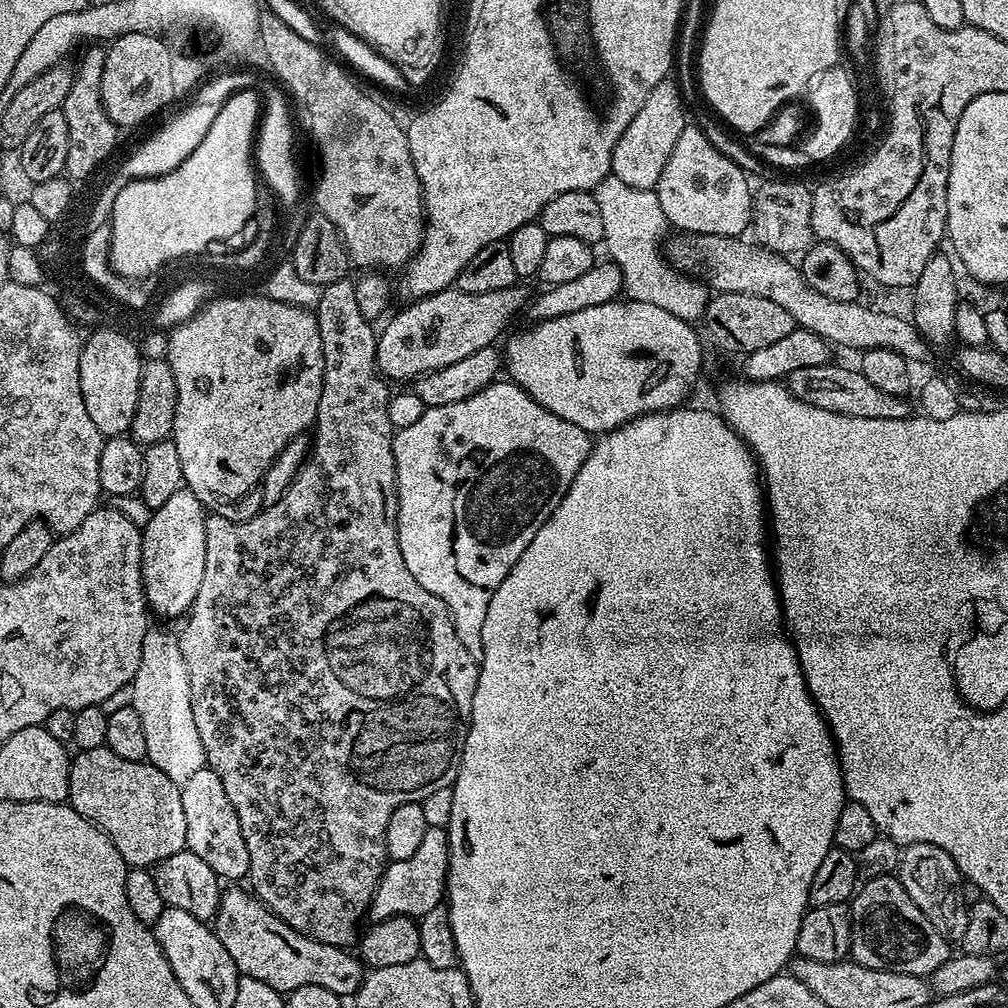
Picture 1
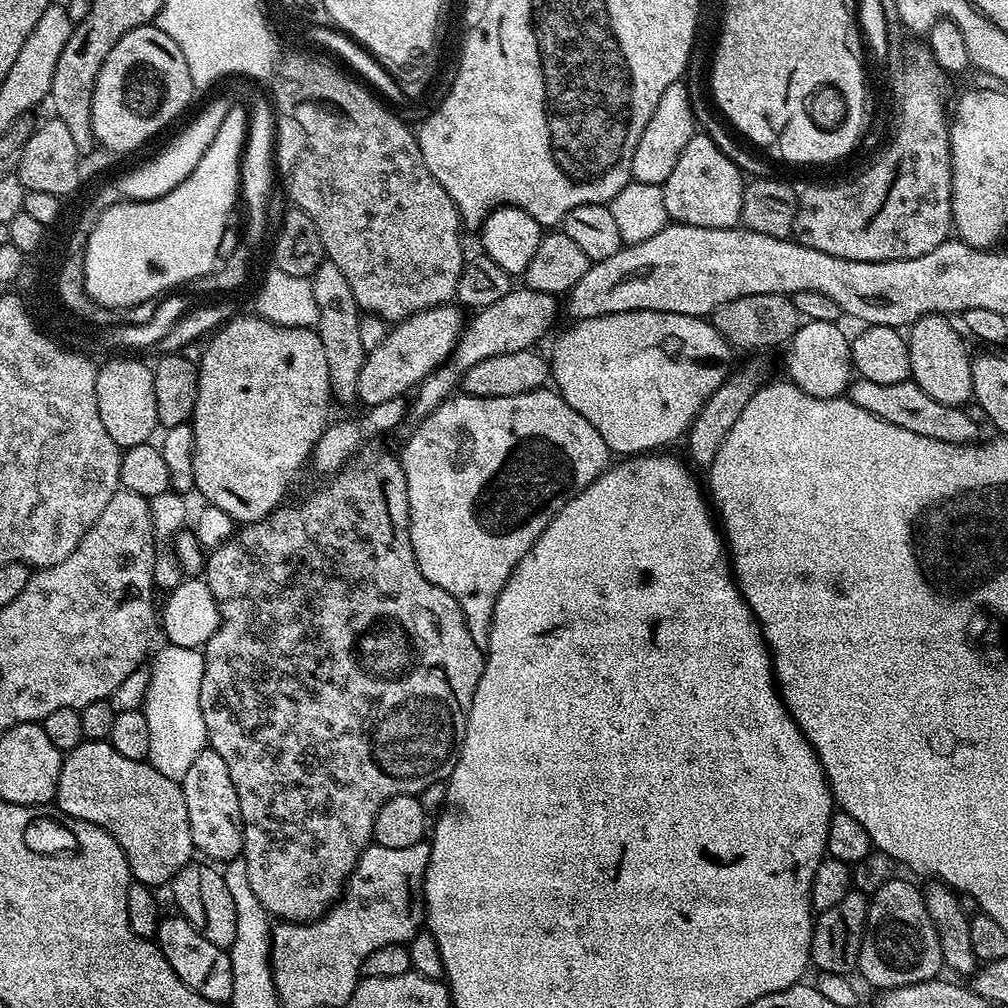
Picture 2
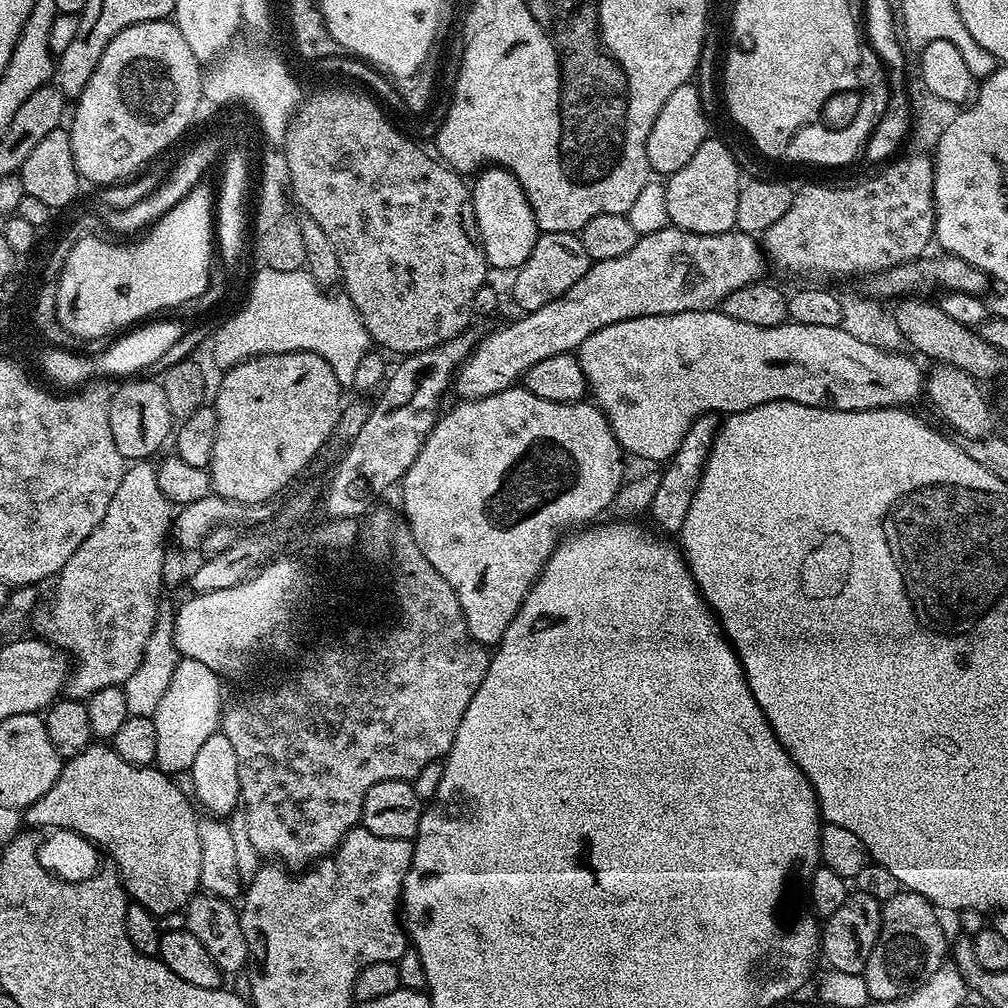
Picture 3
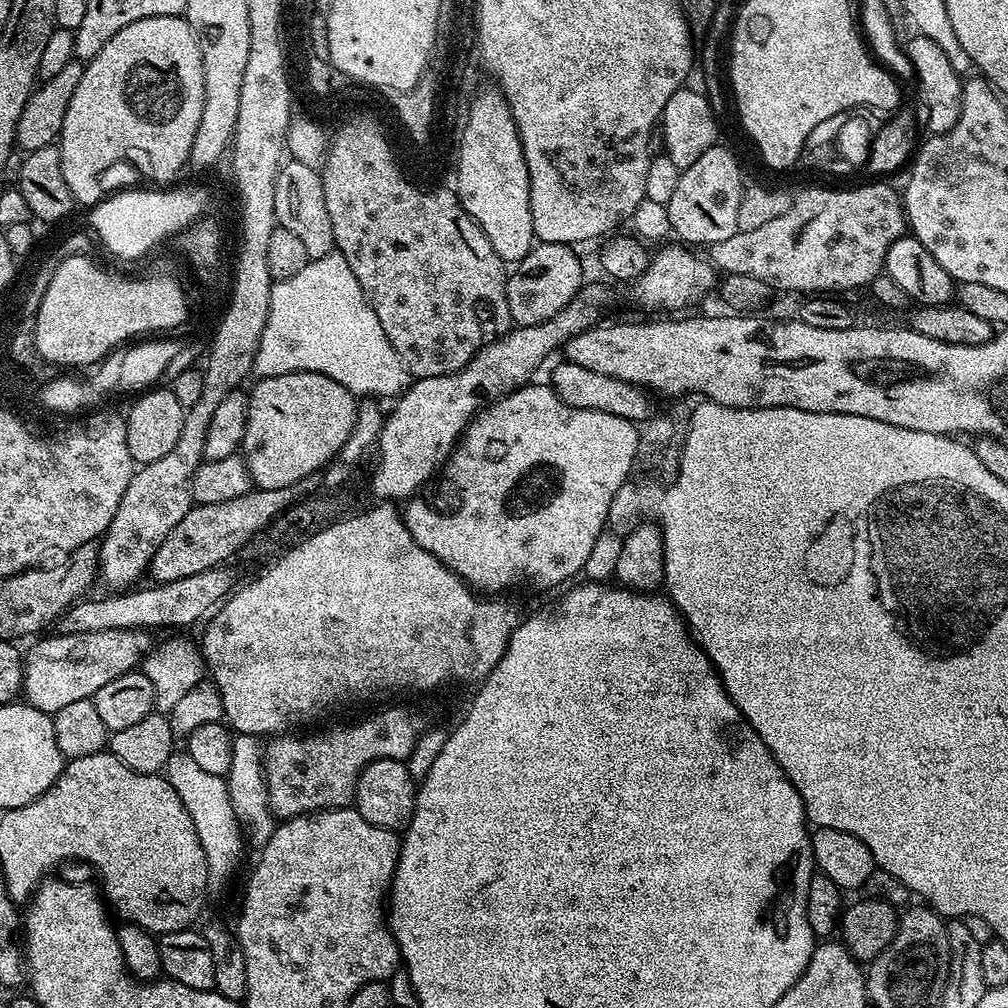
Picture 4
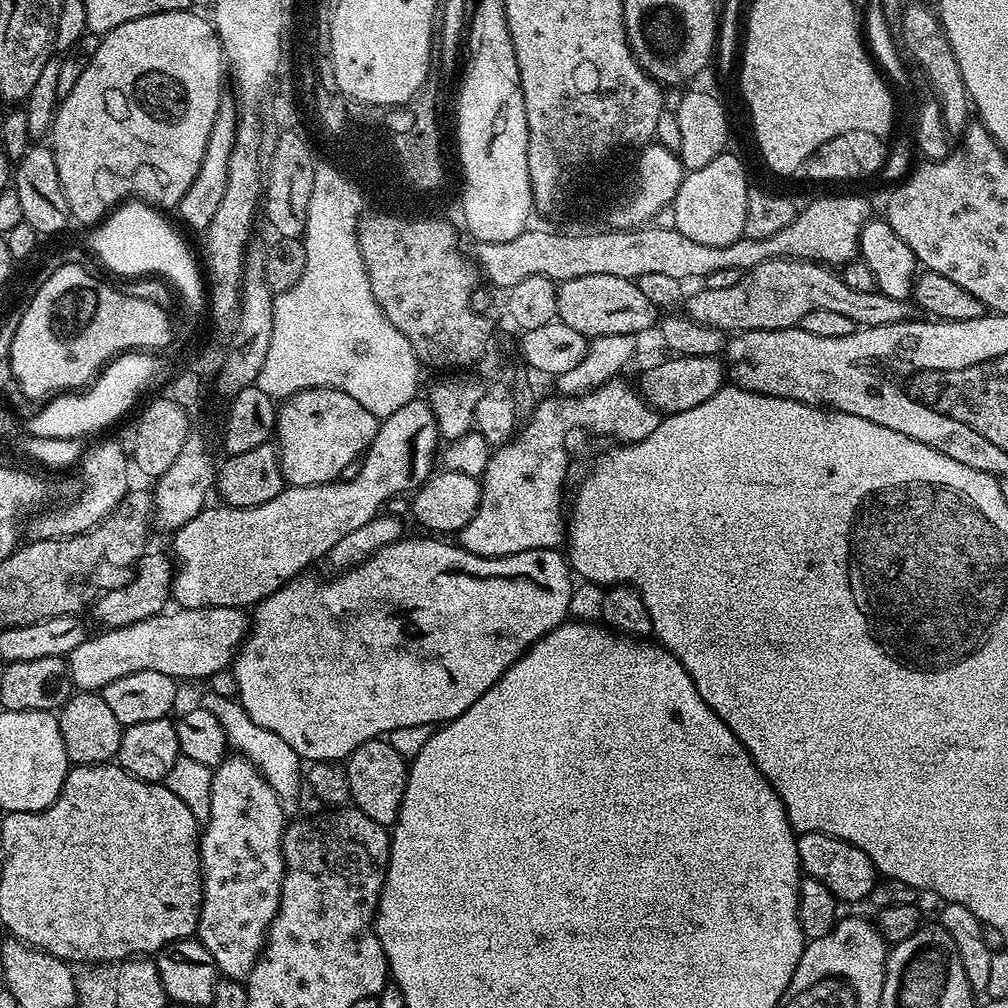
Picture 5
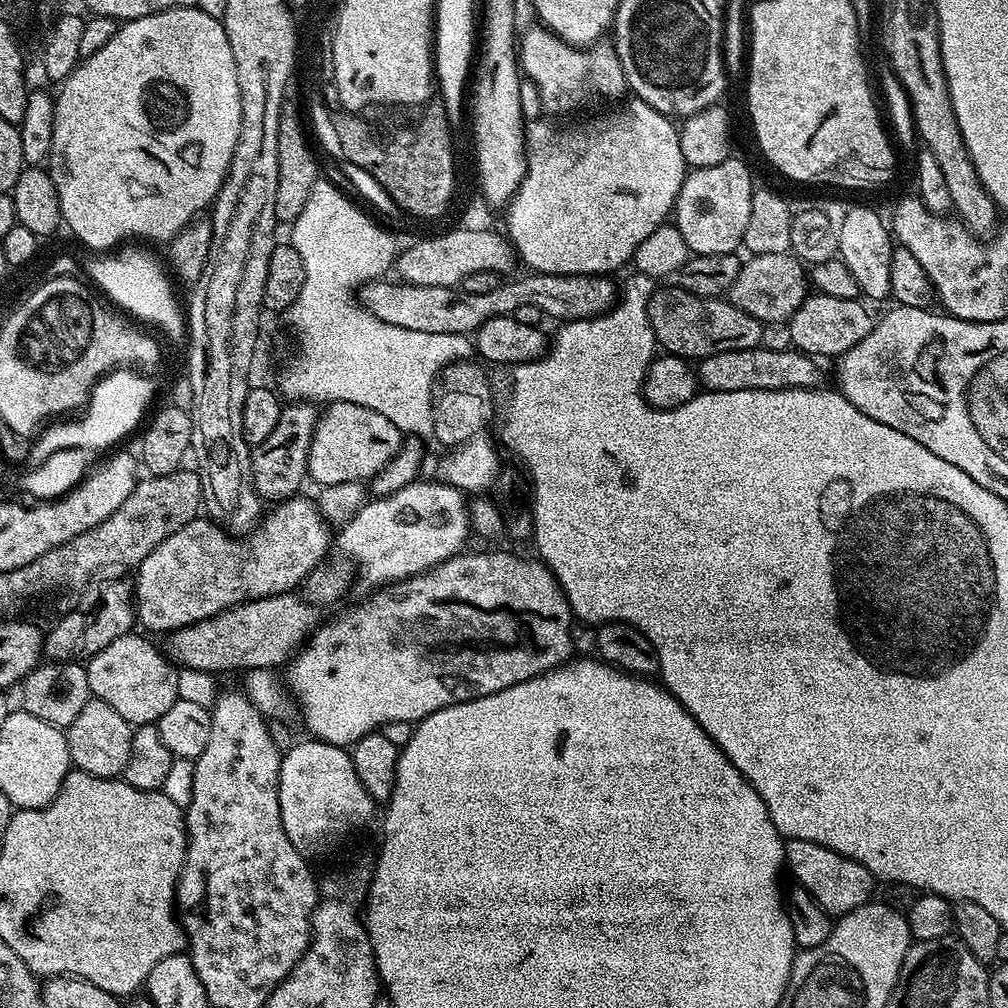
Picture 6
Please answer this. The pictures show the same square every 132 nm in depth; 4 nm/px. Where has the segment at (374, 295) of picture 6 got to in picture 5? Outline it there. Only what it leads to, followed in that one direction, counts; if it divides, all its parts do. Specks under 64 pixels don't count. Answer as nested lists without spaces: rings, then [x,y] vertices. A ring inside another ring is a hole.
[[[586,274],[586,278],[570,278],[557,283],[556,293],[558,294],[557,317],[566,326],[578,330],[578,334],[595,338],[598,336],[635,336],[639,337],[640,332],[647,328],[655,329],[658,324],[658,309],[642,290],[638,290],[636,281],[626,278],[614,278],[614,274]]]

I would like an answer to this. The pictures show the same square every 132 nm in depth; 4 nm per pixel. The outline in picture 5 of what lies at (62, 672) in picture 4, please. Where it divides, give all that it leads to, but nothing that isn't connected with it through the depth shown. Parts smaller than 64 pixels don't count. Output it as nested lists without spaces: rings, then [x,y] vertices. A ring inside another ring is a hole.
[[[181,608],[176,612],[165,610],[159,616],[151,616],[142,622],[134,622],[130,626],[111,628],[101,631],[101,636],[89,635],[66,659],[68,672],[72,675],[72,683],[77,689],[85,692],[99,693],[110,682],[122,678],[126,674],[134,674],[142,670],[154,670],[158,674],[166,674],[177,681],[207,681],[215,672],[223,672],[235,660],[240,646],[244,642],[250,627],[250,616],[242,608]]]

